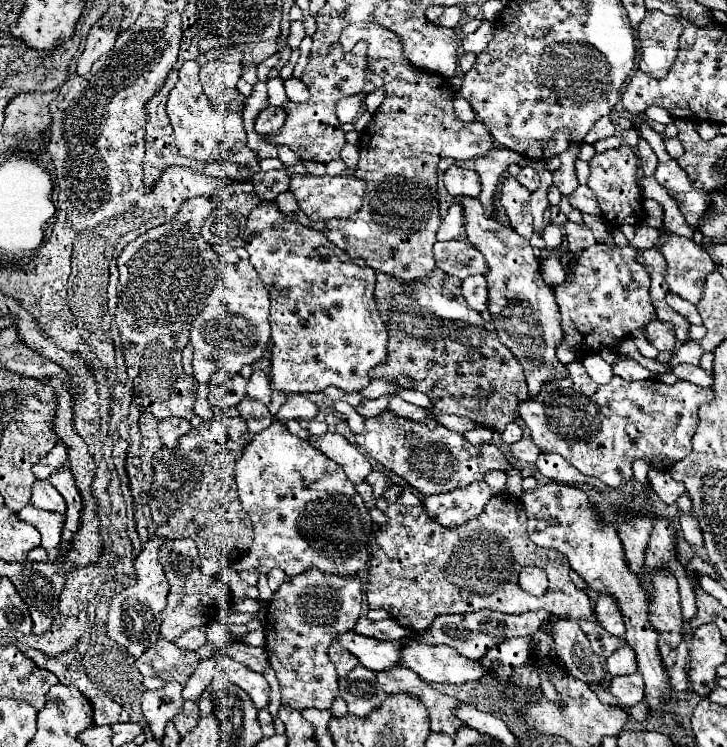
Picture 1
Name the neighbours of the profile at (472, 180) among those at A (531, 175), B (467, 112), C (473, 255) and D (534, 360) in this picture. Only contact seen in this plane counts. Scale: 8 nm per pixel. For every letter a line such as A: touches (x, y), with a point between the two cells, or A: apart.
A: apart
B: apart
C: apart
D: touches (467, 196)

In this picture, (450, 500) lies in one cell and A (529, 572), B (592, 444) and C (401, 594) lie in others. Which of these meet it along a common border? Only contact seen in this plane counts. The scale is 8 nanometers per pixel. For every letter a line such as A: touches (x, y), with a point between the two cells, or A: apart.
A: apart
B: apart
C: touches (441, 523)

